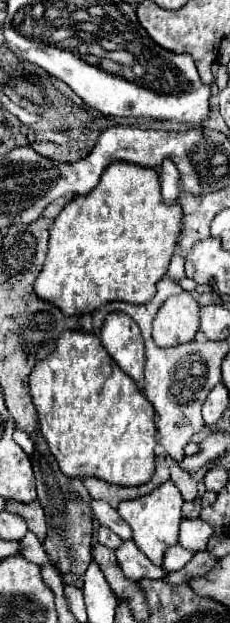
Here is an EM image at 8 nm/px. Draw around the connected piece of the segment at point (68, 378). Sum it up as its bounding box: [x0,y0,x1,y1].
[30,331,156,487]

